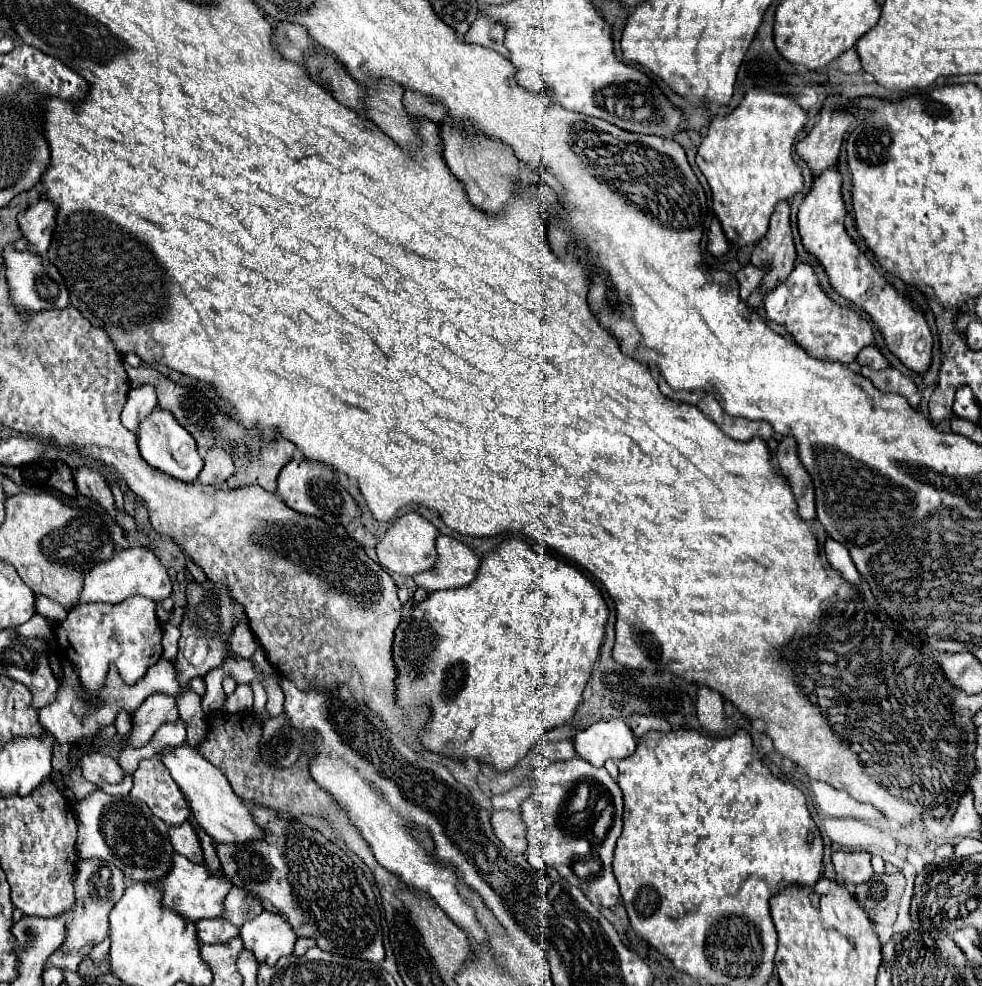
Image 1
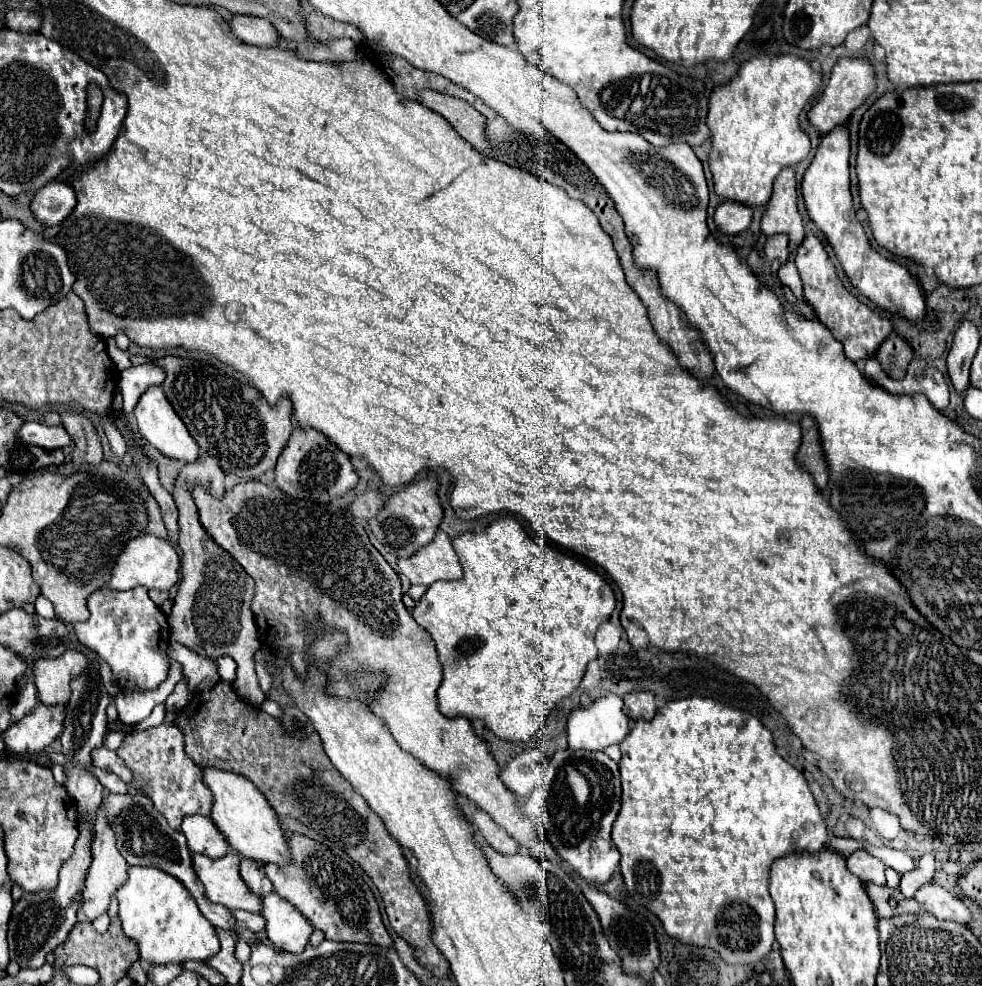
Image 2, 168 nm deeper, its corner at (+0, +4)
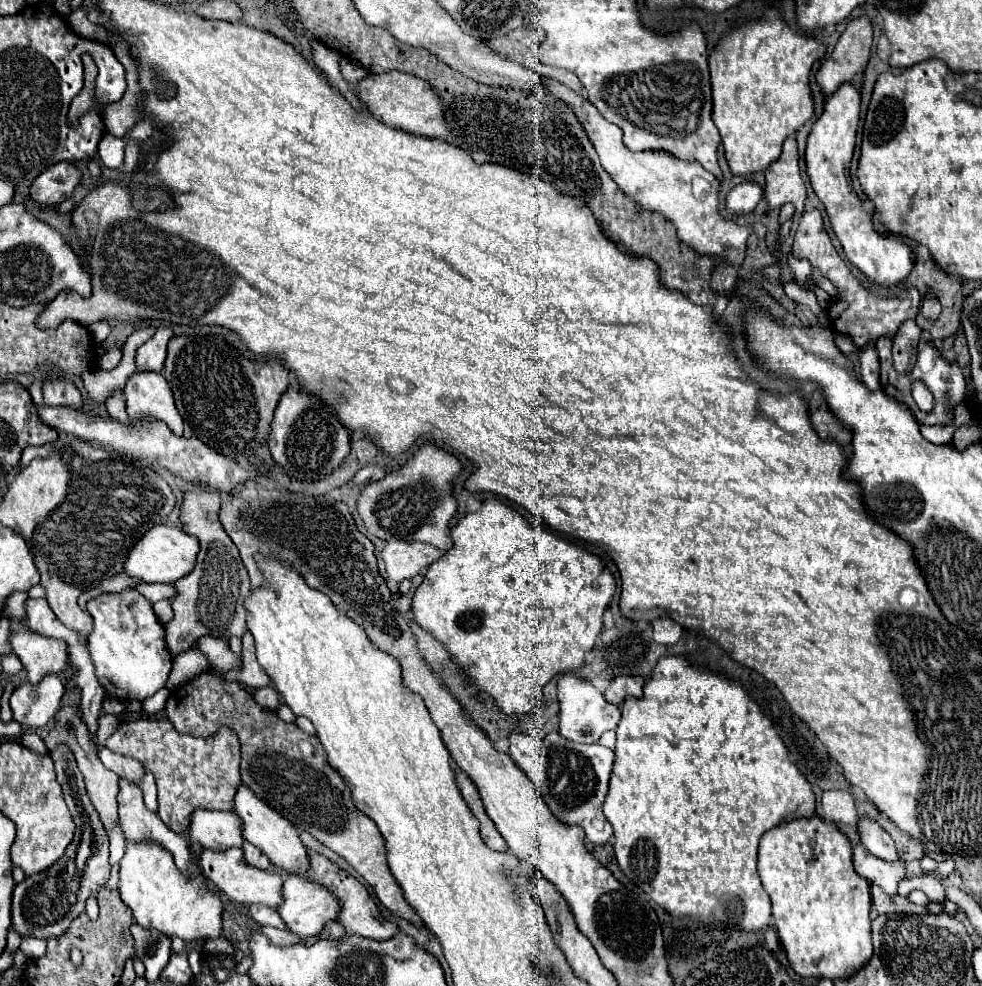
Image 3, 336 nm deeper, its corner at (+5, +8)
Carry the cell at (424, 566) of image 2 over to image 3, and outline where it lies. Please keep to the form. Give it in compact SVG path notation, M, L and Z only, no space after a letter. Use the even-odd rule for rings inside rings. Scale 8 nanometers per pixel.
M391 539L385 543L383 561L389 577L401 583L403 579L413 579L415 575L419 575L423 569L427 569L437 559L441 559L441 555L445 553L447 551L427 543L419 543L419 541L407 543L407 541Z

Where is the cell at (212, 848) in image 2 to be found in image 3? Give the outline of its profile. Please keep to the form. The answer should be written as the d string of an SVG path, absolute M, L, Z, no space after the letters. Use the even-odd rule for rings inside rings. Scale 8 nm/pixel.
M197 809L189 823L189 843L213 851L241 847L241 821L231 811Z

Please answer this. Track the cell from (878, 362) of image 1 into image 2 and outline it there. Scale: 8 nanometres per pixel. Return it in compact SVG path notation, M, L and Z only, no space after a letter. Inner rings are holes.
M894 333L880 345L880 349L876 351L876 357L880 359L884 371L892 379L902 379L902 375L906 375L906 367L914 357L914 351L904 337Z

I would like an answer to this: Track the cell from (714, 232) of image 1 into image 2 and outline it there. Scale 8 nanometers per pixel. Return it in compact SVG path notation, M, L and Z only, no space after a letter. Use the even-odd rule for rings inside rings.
M724 201L718 205L714 213L714 221L724 233L730 233L730 235L740 233L752 221L752 207L746 207L744 203L738 205L734 201Z

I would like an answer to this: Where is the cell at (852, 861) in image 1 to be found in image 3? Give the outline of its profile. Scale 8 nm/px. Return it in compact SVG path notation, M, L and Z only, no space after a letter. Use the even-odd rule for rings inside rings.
M863 845L853 847L853 867L869 883L877 883L885 893L897 893L897 883L905 879L905 863L893 865L871 855Z

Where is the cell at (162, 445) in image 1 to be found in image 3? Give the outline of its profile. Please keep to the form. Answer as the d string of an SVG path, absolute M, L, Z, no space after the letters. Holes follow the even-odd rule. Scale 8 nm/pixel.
M133 373L123 393L133 421L163 421L175 435L183 435L183 419L177 413L163 373Z

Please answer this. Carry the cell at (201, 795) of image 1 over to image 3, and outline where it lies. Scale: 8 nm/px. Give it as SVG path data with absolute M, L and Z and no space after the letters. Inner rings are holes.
M239 785L237 793L235 793L235 801L233 801L233 811L239 815L241 819L241 829L243 829L243 839L251 845L255 845L257 849L261 849L269 861L275 865L275 867L281 867L283 871L287 873L303 873L307 871L307 849L303 847L295 827L283 819L277 811L273 811L269 805L265 805L247 785Z

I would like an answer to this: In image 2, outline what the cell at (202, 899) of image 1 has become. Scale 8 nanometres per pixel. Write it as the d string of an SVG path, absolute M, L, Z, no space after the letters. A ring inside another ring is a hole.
M230 849L220 859L210 859L206 855L192 855L194 871L206 887L206 895L214 903L222 903L228 909L244 909L252 913L262 911L262 897L250 893L244 879L238 875L240 855Z

